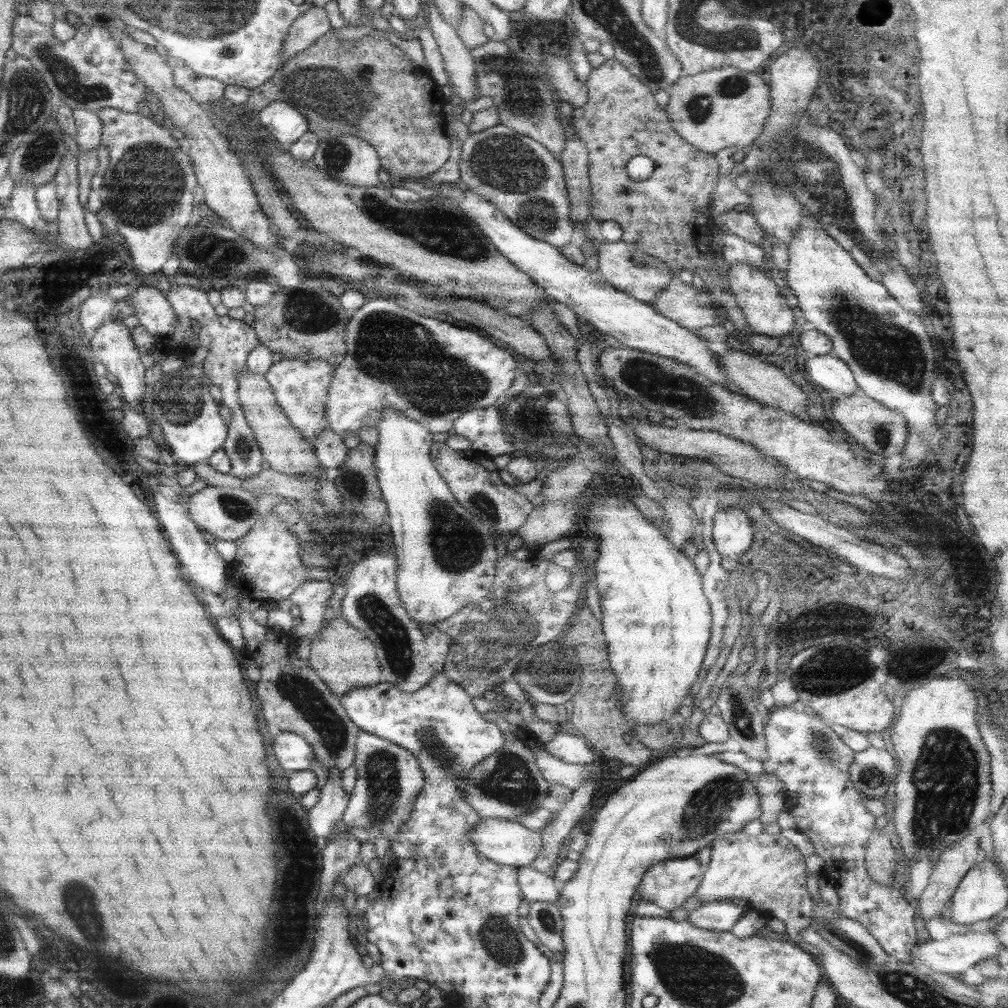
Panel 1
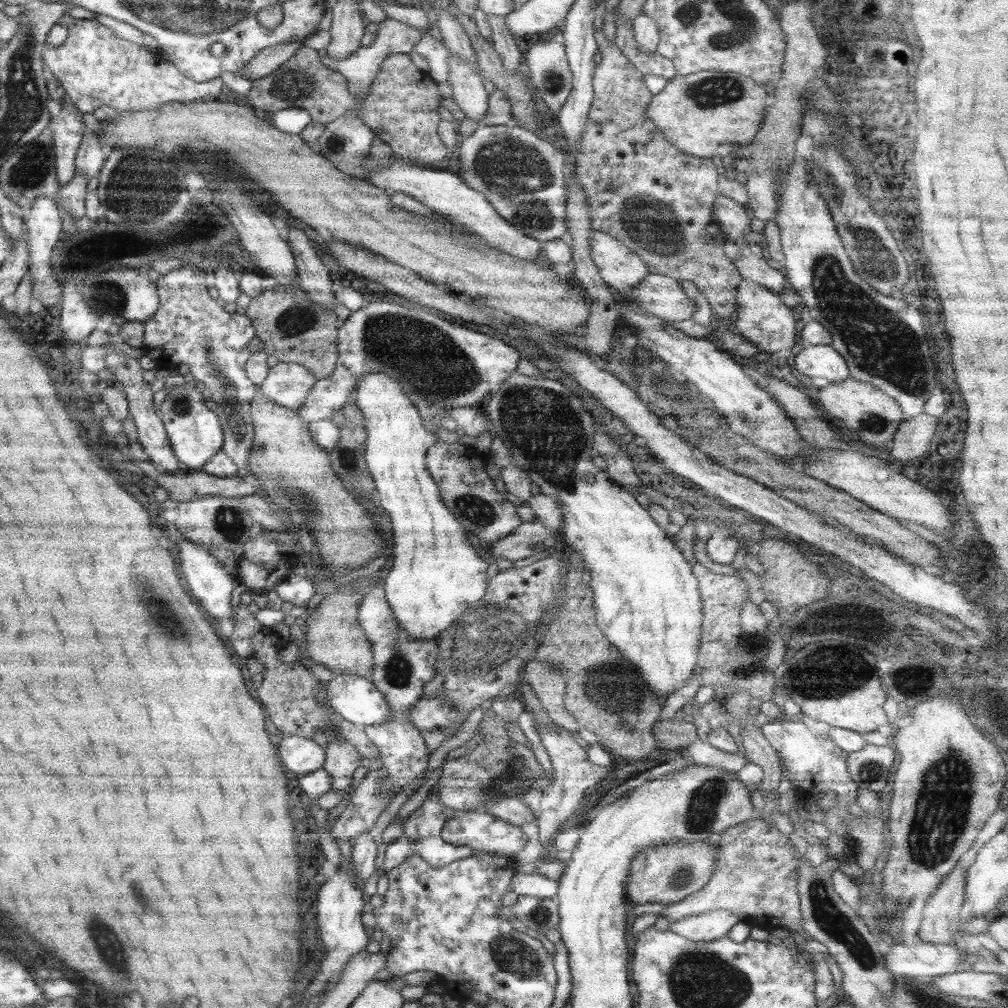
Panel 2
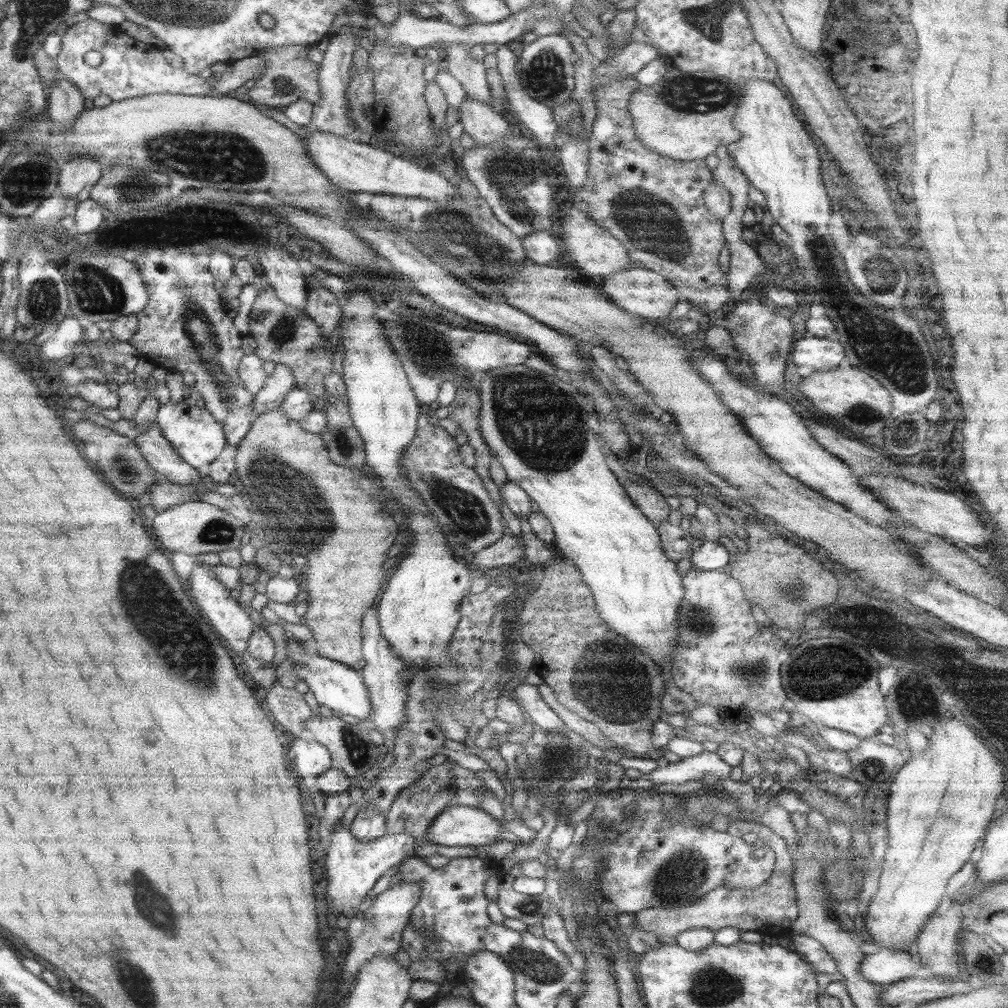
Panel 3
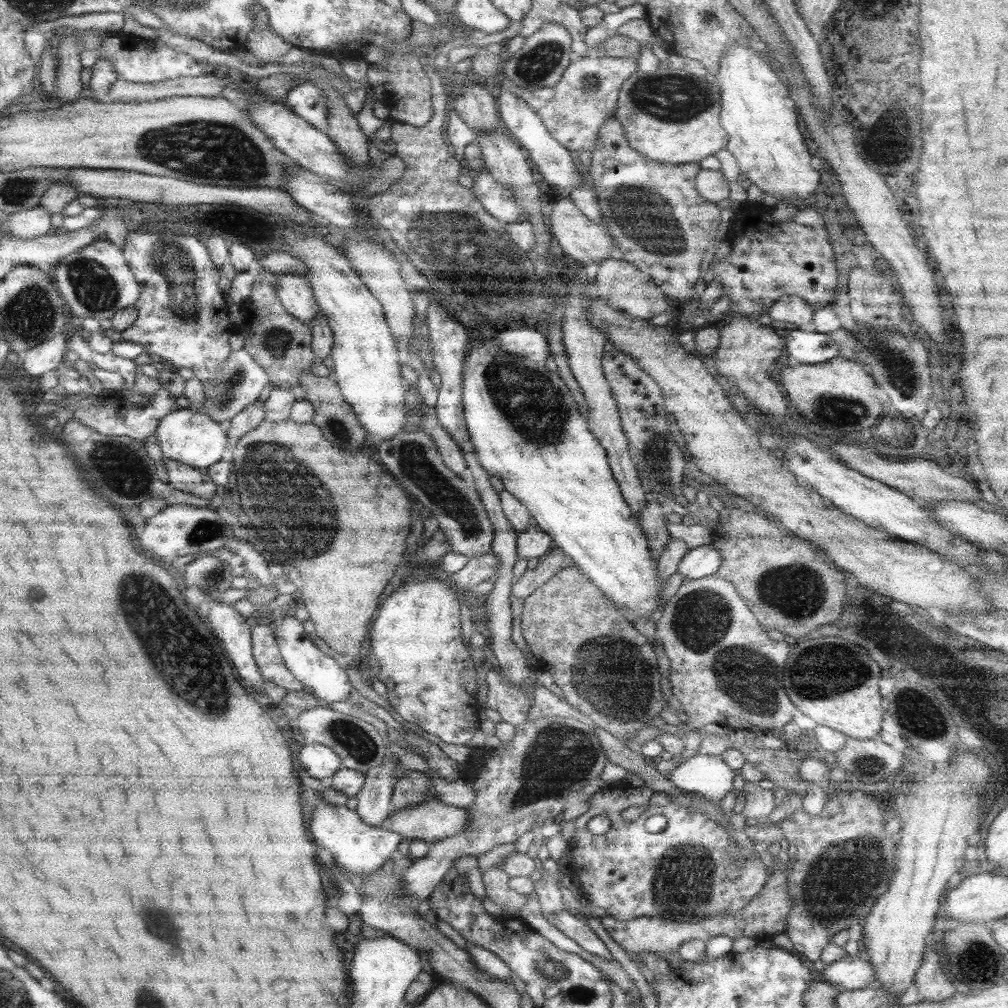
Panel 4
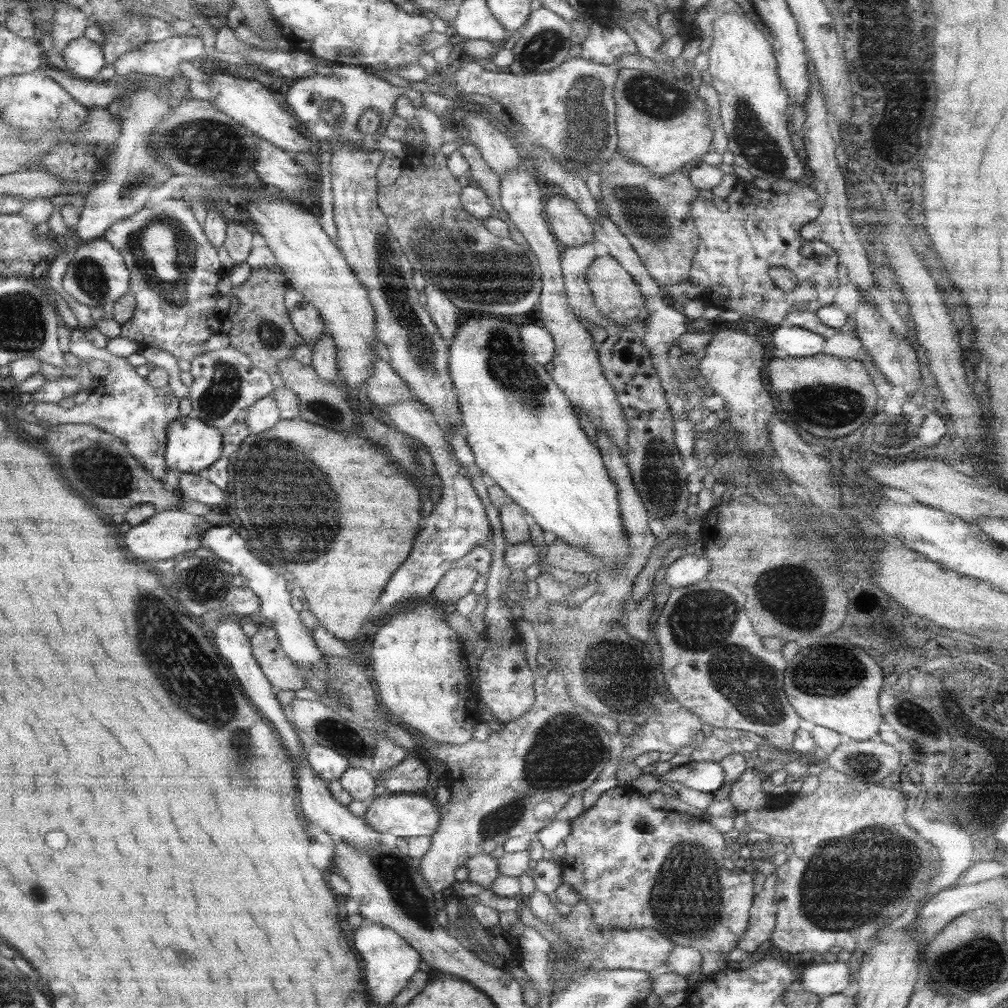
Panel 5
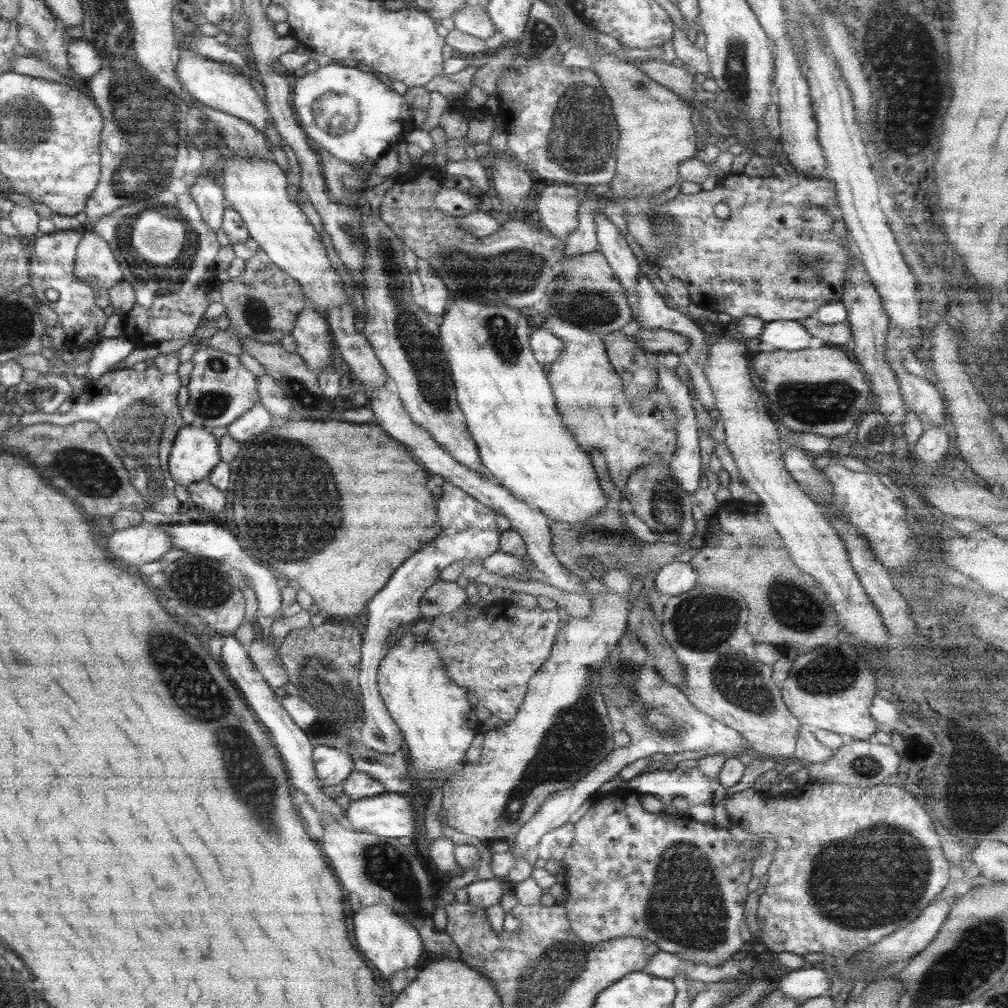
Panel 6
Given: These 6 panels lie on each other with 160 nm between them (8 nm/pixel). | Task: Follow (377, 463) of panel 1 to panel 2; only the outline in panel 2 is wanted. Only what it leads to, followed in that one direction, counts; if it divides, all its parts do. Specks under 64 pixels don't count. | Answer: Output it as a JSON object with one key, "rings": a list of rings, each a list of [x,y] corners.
{"rings":[[[364,372],[355,385],[353,403],[361,411],[363,417],[362,426],[366,434],[363,458],[366,469],[373,481],[373,499],[378,501],[380,508],[383,508],[387,512],[393,532],[393,558],[391,558],[391,567],[380,578],[385,600],[399,628],[402,628],[411,638],[415,640],[435,639],[440,632],[443,632],[465,610],[468,604],[480,600],[481,596],[483,596],[487,584],[487,579],[485,578],[485,570],[488,566],[487,559],[484,556],[483,549],[469,537],[466,530],[454,519],[454,516],[451,516],[451,513],[443,506],[441,498],[438,497],[438,490],[435,486],[436,482],[429,476],[424,465],[425,452],[433,442],[437,441],[437,438],[421,425],[421,418],[417,409],[405,396],[399,383],[396,383],[390,376],[382,372]]]}

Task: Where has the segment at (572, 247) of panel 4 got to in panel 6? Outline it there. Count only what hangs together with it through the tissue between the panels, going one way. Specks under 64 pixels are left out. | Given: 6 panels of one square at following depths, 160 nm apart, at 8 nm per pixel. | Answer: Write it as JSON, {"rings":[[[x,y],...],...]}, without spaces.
{"rings":[[[557,183],[552,186],[545,185],[537,203],[532,204],[531,209],[539,218],[538,228],[563,241],[577,226],[579,204],[575,188]]]}

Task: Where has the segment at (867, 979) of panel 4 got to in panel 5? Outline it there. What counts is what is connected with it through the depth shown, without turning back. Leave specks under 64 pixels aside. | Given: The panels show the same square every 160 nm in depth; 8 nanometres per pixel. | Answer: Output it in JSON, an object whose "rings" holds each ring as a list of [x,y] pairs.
{"rings":[[[815,962],[813,966],[800,967],[797,980],[809,994],[823,998],[839,994],[849,984],[851,974],[846,962]]]}

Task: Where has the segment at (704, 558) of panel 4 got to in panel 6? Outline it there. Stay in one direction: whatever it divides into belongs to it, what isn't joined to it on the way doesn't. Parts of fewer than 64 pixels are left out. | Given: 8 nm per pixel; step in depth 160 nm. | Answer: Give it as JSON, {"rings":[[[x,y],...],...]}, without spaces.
{"rings":[[[671,561],[655,572],[653,586],[662,599],[666,599],[691,590],[696,586],[696,578],[696,572],[688,562]]]}

